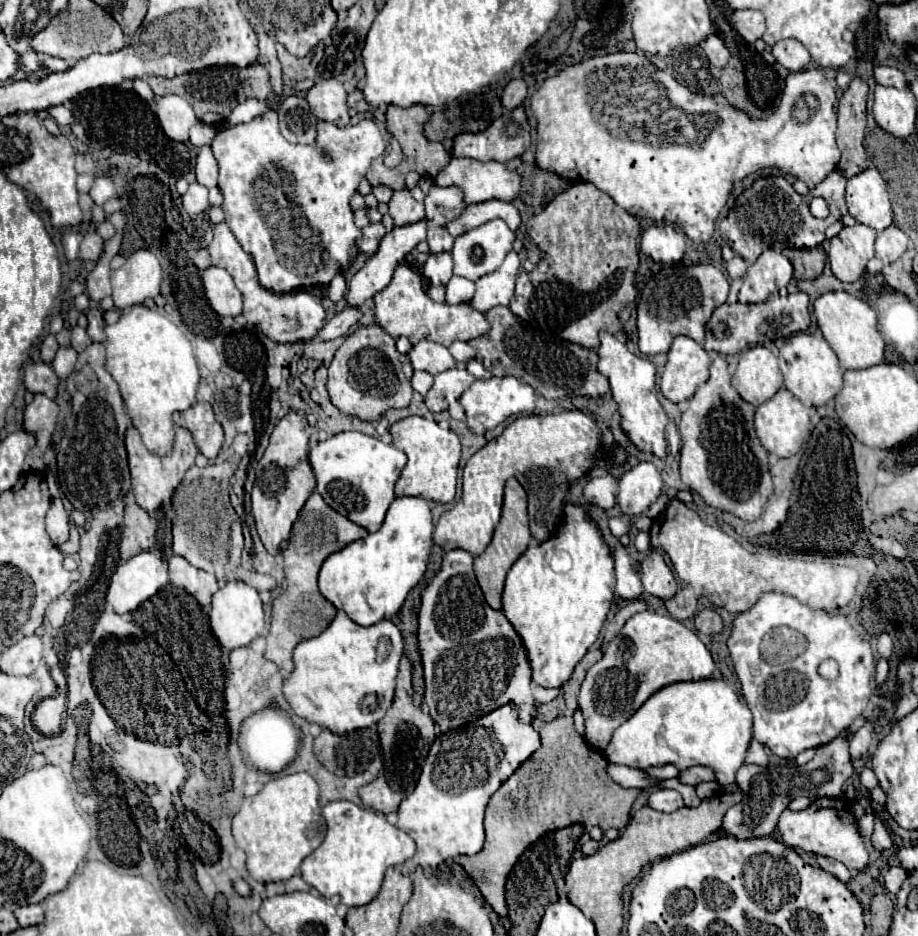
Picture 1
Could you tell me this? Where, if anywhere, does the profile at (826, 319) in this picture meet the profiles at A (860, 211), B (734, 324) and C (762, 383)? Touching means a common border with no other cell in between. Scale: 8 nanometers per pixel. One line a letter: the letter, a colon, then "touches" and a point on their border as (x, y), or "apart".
A: apart
B: touches (812, 313)
C: apart

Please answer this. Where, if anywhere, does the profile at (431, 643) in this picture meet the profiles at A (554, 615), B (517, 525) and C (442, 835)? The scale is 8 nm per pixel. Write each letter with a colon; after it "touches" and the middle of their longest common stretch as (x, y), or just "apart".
A: touches (521, 643)
B: touches (480, 588)
C: touches (490, 712)

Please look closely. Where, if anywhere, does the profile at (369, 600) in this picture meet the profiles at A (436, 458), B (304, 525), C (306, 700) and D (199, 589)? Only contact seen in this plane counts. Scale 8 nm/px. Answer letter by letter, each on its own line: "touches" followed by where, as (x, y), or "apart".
A: touches (415, 496)
B: touches (322, 565)
C: touches (360, 624)
D: apart

